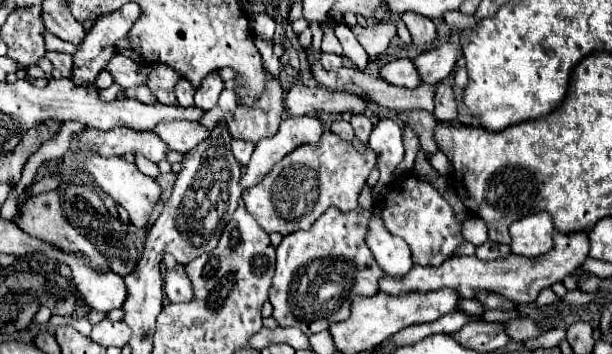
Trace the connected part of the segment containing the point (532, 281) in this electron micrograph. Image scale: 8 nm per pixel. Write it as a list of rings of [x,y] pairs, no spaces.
[[[555,234],[555,246],[551,252],[537,256],[537,258],[527,258],[527,256],[517,256],[511,254],[507,258],[483,262],[477,256],[453,256],[447,262],[443,262],[439,268],[437,266],[413,266],[405,276],[391,276],[385,274],[379,280],[379,290],[390,295],[399,295],[403,292],[420,291],[427,292],[443,287],[455,288],[463,298],[475,298],[477,292],[495,292],[501,294],[503,298],[511,300],[513,304],[531,304],[539,296],[543,288],[553,286],[555,282],[563,280],[567,274],[573,274],[587,258],[589,252],[589,242],[587,234]]]

